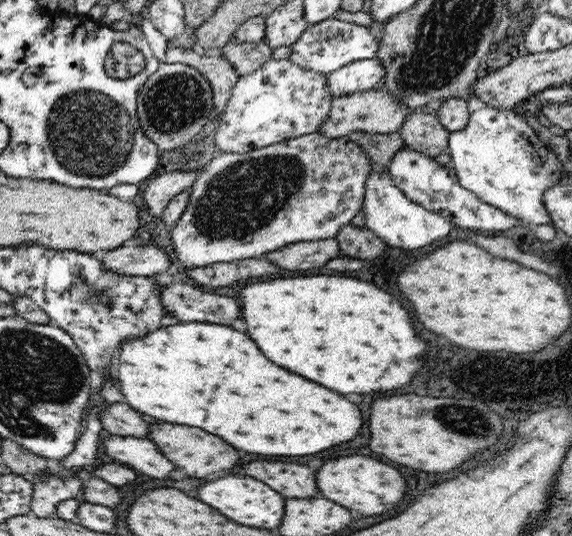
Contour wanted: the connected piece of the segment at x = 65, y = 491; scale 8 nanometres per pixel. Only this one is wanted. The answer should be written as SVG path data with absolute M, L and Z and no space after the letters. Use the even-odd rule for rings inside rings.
M49 469L26 475L26 478L33 484L31 514L36 517L54 517L56 507L62 501L79 498L84 489L84 480L80 479L80 477L71 476L62 478L62 476L56 476L54 471Z

